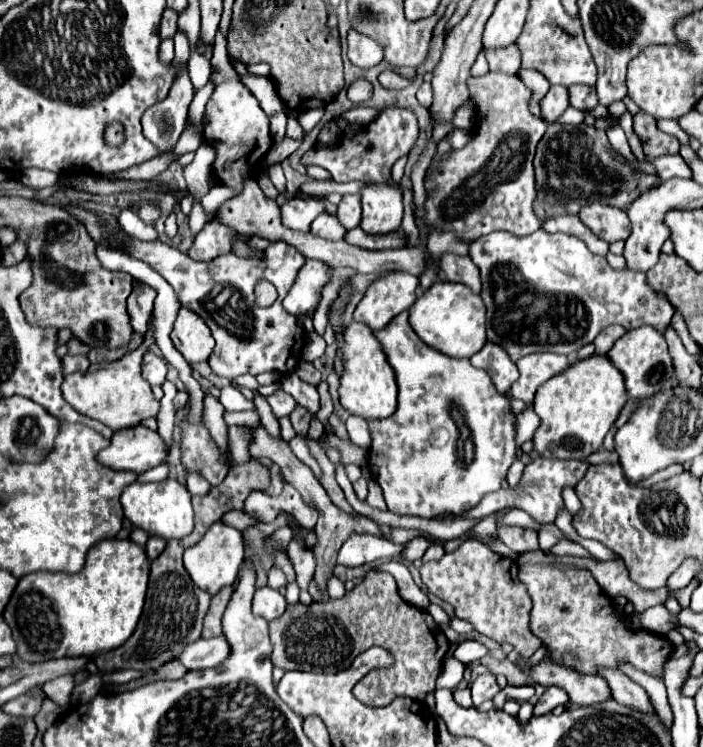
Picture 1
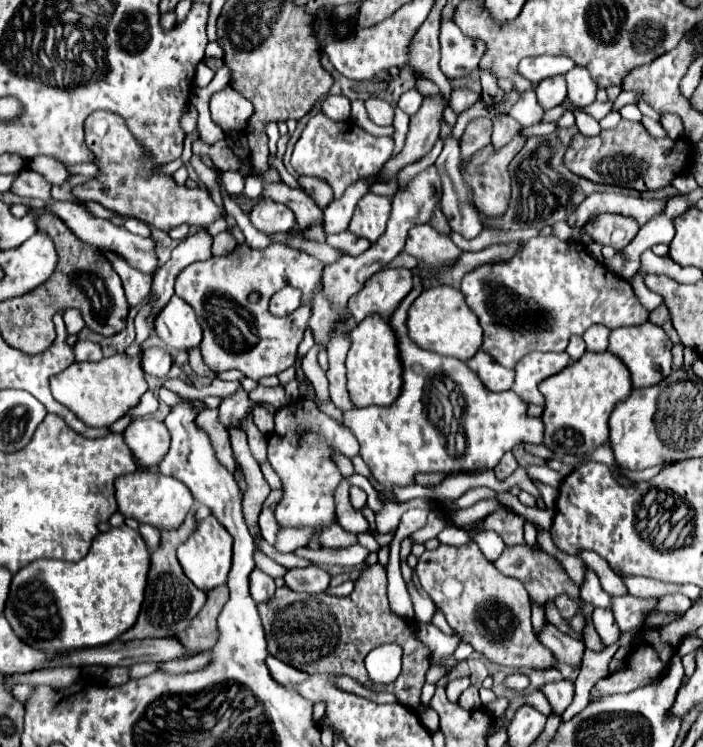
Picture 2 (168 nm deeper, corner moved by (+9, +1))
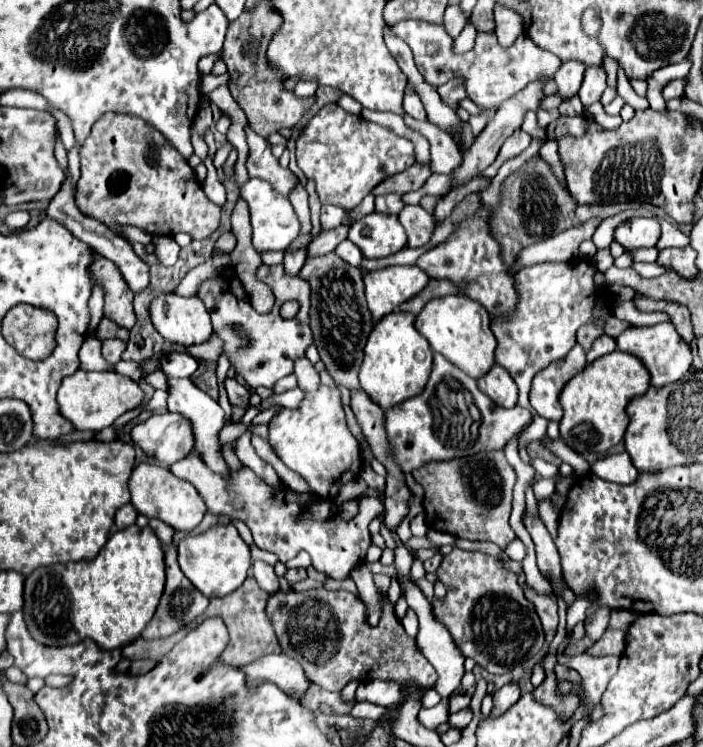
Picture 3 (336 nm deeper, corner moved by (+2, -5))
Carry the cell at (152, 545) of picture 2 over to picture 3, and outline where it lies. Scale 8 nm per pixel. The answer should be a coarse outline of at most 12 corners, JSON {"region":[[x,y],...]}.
{"region":[[151,518],[149,526],[155,530],[163,546],[171,542],[175,530],[161,520]]}

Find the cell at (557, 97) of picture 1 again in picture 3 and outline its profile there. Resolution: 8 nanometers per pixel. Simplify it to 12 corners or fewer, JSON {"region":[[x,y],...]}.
{"region":[[563,62],[555,72],[559,94],[571,98],[579,92],[585,64]]}

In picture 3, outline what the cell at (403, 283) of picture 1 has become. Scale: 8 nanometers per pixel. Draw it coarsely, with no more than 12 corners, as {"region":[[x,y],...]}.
{"region":[[417,266],[367,272],[367,304],[377,322],[419,294],[431,278]]}

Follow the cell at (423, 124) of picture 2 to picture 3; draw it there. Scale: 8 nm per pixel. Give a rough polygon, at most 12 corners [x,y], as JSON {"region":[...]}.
{"region":[[429,166],[389,176],[373,188],[375,196],[419,190],[429,176]]}

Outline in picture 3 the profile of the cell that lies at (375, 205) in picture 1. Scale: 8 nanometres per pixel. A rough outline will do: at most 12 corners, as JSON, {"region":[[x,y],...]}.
{"region":[[397,216],[357,220],[349,240],[363,258],[385,258],[407,246]]}

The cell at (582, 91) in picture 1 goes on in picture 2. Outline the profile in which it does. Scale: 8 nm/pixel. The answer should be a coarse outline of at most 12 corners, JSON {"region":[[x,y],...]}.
{"region":[[582,66],[566,74],[568,100],[588,106],[596,100],[596,82]]}

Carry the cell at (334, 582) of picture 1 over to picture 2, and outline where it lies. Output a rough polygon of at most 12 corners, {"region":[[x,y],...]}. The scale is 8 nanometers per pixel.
{"region":[[320,566],[292,568],[284,576],[296,592],[324,592],[331,576]]}

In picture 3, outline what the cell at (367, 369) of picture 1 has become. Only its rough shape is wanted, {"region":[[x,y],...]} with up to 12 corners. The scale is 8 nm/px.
{"region":[[415,316],[371,330],[359,380],[389,410],[423,392],[433,350]]}

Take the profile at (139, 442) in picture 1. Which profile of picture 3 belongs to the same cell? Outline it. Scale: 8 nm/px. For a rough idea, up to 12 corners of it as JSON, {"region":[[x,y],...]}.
{"region":[[151,414],[131,438],[165,466],[195,450],[191,422]]}

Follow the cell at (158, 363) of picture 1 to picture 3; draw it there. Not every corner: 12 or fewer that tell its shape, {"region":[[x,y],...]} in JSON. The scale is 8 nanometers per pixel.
{"region":[[171,352],[161,360],[167,376],[189,378],[197,360],[187,352]]}

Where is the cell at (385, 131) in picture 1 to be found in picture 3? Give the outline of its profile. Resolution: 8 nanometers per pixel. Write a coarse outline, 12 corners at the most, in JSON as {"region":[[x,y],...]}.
{"region":[[325,104],[297,166],[323,204],[355,208],[415,164],[389,128]]}

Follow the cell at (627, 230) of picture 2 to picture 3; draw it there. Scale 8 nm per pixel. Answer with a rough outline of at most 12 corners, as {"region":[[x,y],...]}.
{"region":[[633,218],[615,228],[625,250],[651,248],[661,236],[657,218]]}

